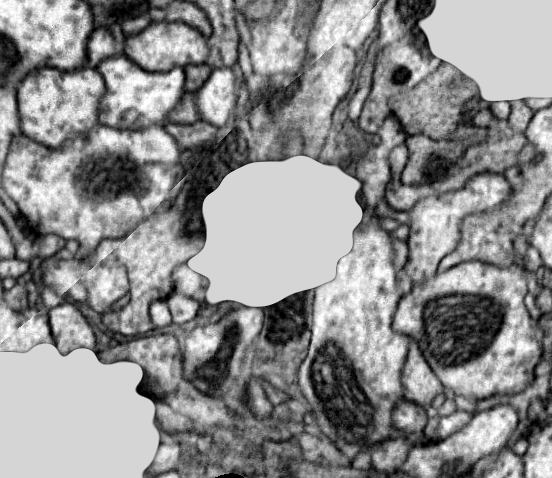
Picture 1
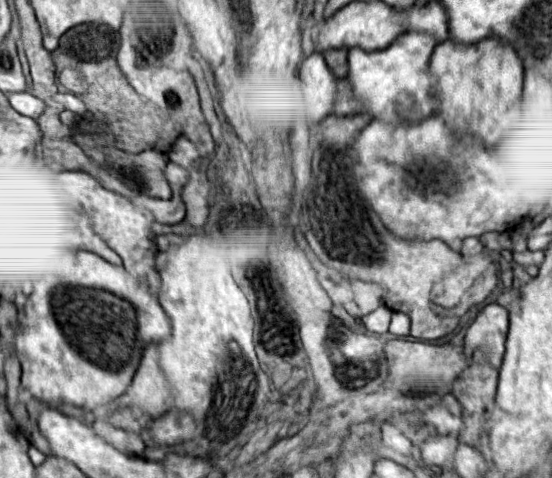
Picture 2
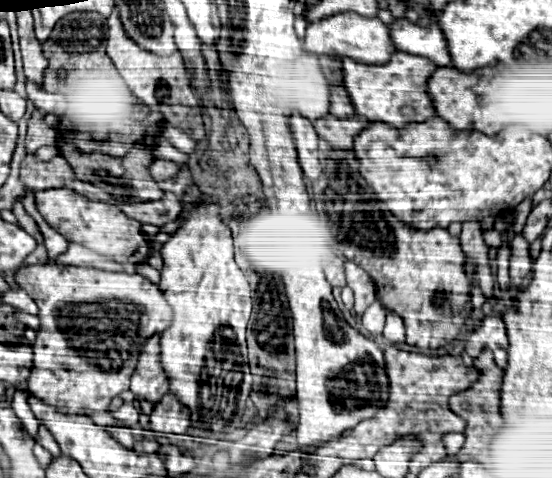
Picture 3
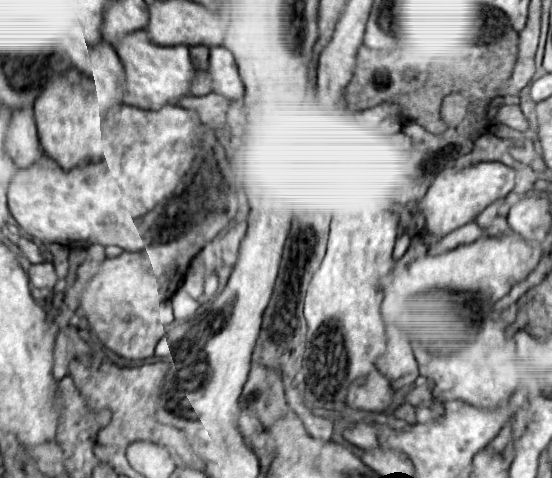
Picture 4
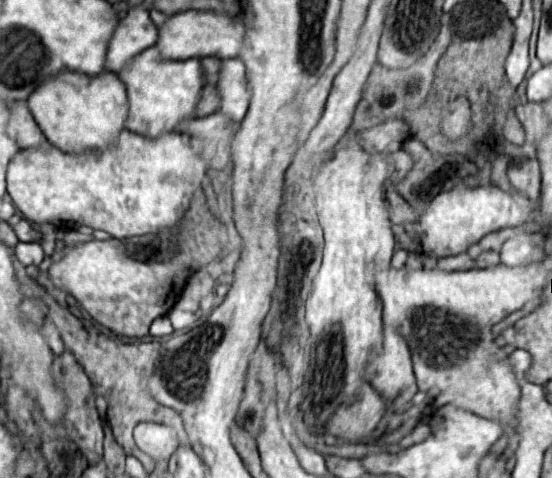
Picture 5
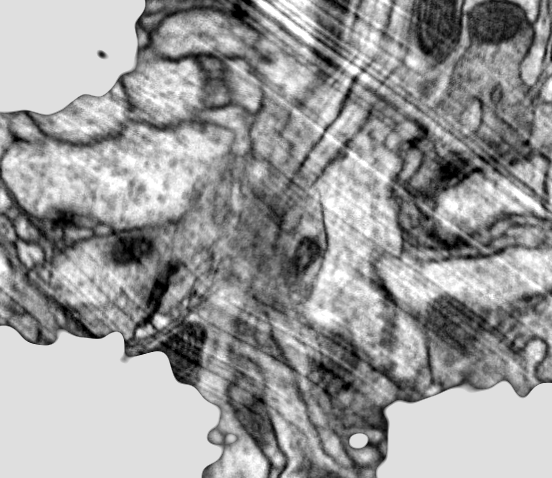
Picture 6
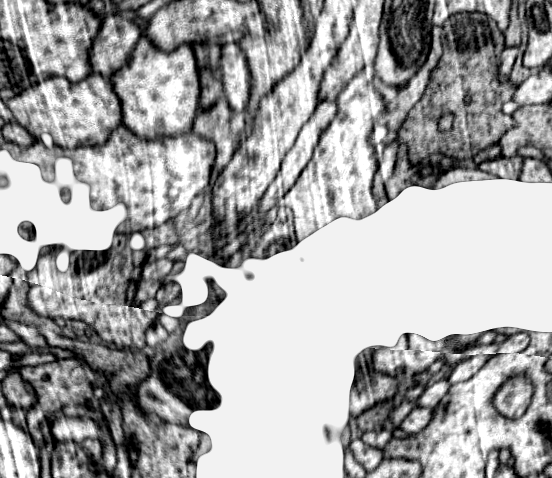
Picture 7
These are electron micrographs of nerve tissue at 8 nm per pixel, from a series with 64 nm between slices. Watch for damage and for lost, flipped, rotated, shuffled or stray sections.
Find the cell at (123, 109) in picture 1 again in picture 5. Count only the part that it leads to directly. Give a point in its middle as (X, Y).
(158, 97)

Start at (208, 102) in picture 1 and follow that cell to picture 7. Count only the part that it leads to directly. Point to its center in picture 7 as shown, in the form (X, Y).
(233, 71)

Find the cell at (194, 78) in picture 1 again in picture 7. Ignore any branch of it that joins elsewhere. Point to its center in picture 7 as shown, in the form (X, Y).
(208, 56)

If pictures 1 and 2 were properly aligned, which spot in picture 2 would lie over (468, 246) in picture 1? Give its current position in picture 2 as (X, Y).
(94, 239)

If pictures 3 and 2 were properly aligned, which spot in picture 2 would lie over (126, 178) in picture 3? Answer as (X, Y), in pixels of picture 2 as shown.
(139, 174)

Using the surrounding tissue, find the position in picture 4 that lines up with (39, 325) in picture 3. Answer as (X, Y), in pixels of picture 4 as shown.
(509, 311)

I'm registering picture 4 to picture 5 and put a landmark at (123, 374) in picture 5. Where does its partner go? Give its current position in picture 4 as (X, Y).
(120, 395)

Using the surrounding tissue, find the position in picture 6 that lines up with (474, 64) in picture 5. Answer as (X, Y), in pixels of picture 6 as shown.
(490, 65)

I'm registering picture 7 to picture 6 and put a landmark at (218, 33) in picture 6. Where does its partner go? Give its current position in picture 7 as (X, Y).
(208, 18)

